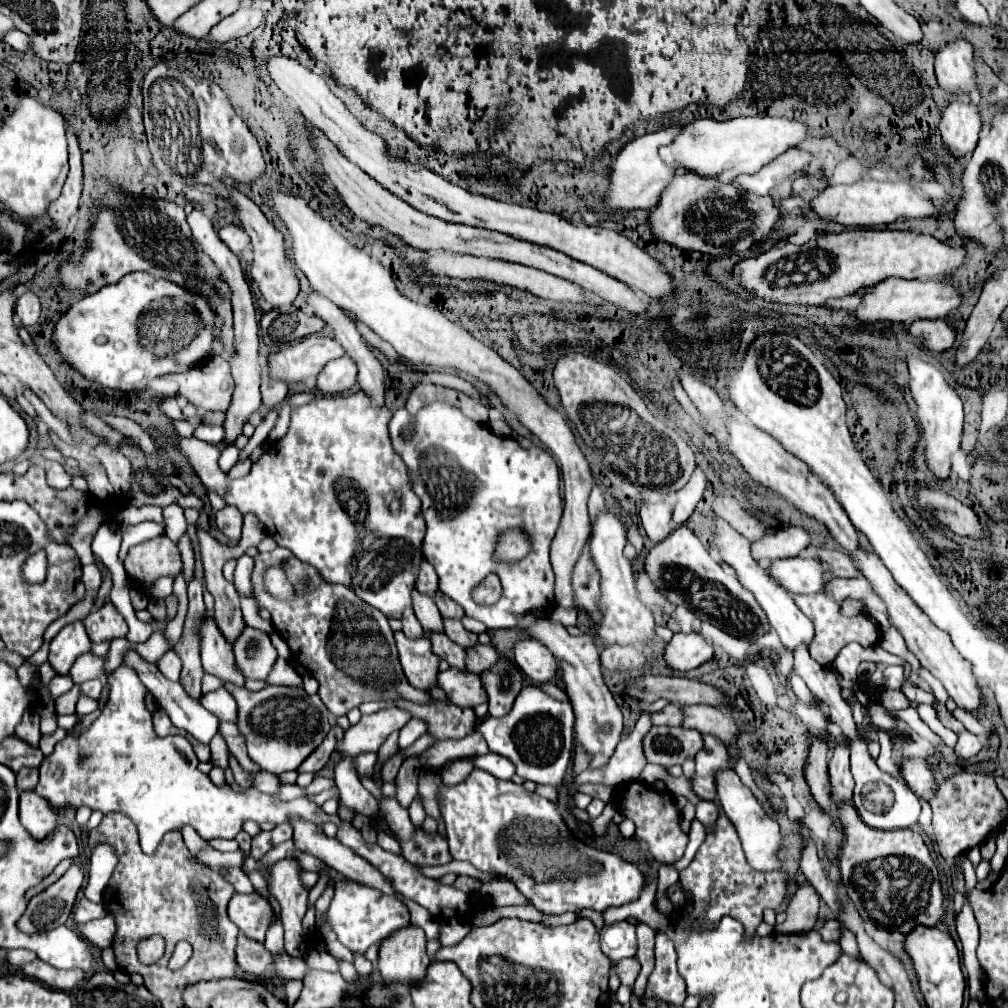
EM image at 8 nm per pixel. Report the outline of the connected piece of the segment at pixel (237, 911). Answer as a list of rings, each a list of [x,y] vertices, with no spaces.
[[[233,894],[229,900],[229,918],[251,940],[265,942],[265,932],[271,926],[273,910],[259,894]]]

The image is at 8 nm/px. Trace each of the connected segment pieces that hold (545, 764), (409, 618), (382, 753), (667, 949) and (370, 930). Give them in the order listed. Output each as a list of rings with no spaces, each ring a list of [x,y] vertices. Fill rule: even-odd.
[[[525,686],[507,716],[487,716],[477,724],[477,730],[485,736],[491,752],[513,762],[517,774],[523,780],[561,786],[573,752],[573,724],[575,716],[571,706],[559,706],[559,702],[541,692],[541,688]]]
[[[405,608],[405,612],[403,612],[403,632],[409,638],[423,638],[425,636],[425,630],[419,624],[419,620],[415,618],[413,608]]]
[[[395,731],[390,734],[378,751],[379,762],[378,766],[385,764],[398,750],[399,747],[397,746],[399,737],[399,731]]]
[[[659,934],[655,938],[655,968],[647,978],[645,994],[641,1000],[665,1000],[673,1004],[683,1004],[688,996],[686,985],[677,970],[677,954],[673,942]]]
[[[345,880],[337,884],[325,920],[331,924],[343,946],[347,946],[351,952],[363,954],[371,944],[385,940],[391,932],[399,928],[405,928],[409,924],[409,910],[397,898],[383,894],[377,888],[359,886],[351,880]]]

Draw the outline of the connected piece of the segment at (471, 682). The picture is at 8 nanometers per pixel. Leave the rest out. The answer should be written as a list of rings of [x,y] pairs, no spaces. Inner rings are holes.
[[[449,668],[445,672],[439,672],[439,686],[457,706],[475,708],[477,704],[487,702],[487,692],[483,688],[481,676],[477,676],[475,672]]]

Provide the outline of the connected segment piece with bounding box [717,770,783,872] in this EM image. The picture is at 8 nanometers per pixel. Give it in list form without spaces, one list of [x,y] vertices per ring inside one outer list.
[[[721,770],[721,772],[717,772],[717,798],[719,798],[727,818],[735,824],[735,830],[737,830],[737,834],[741,838],[747,862],[755,870],[761,870],[761,872],[779,870],[781,868],[781,860],[777,858],[777,854],[779,854],[779,848],[783,844],[781,828],[779,828],[777,820],[771,818],[765,812],[765,808],[759,804],[755,794],[739,780],[735,770]]]

